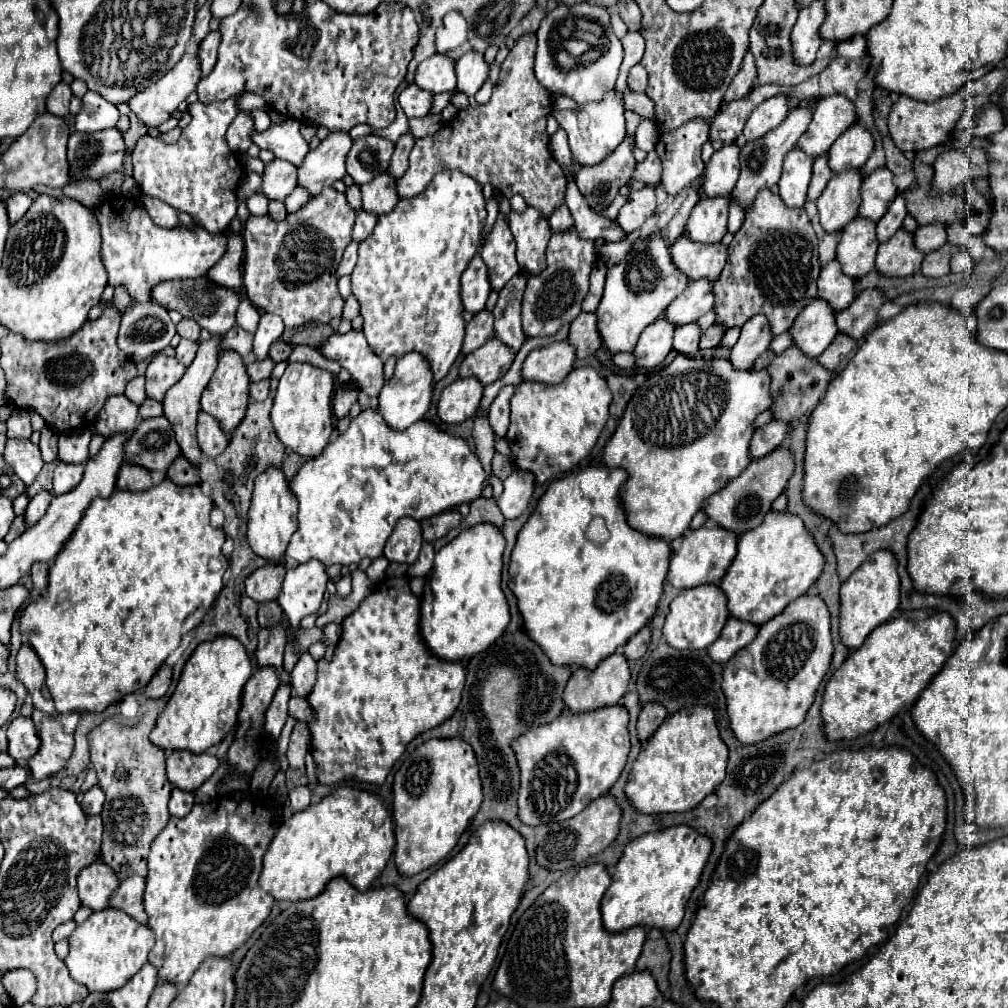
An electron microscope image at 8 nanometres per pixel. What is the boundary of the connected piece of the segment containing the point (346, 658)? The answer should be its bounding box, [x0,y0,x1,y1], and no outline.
[307,578,465,786]

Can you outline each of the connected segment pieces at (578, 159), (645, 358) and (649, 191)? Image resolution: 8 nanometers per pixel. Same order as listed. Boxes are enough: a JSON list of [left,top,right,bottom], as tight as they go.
[[553,90,627,166],[633,318,675,370],[617,186,655,234]]

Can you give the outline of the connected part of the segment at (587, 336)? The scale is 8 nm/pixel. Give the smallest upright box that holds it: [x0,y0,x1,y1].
[567,312,601,358]

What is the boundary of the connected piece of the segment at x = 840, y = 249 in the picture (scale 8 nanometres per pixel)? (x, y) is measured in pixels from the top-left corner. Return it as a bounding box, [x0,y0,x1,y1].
[837,216,877,280]

